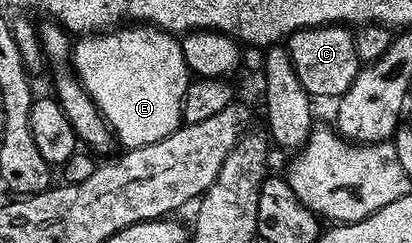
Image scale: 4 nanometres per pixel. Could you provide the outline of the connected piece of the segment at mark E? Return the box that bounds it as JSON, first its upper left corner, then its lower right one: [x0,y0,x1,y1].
[74,23,190,150]

